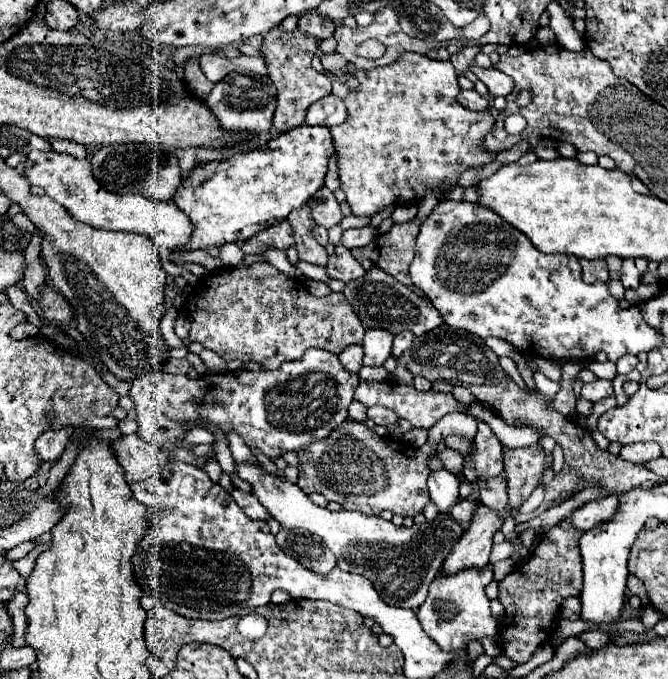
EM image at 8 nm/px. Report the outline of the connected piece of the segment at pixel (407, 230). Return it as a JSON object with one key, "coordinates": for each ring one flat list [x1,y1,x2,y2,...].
{"coordinates":[[411,219,407,223,395,223,389,233,379,235,365,247,351,249,357,261,369,259,375,267,391,273,399,283,405,283,413,291,421,295,419,289,413,287,411,279,407,277,411,259,415,257,415,239,419,233,419,221]]}

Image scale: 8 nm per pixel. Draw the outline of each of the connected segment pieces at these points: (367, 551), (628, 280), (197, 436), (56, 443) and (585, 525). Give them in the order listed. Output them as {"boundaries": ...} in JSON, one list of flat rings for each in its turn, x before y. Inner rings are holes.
{"boundaries":[[[249,463,237,465,237,475,251,483,253,495,275,517,283,529,305,529,319,535,325,545,335,553,341,571,359,573,373,581,375,589,389,605,417,609,427,599,427,589,437,577,451,547,463,537,463,527,449,513,439,515,431,523,413,527,395,527,381,517,369,517,359,511,329,511,311,503,311,499,293,483,283,477,269,475,263,467]],[[625,259,623,261,623,269,621,269,621,283,625,289,637,289,641,285,641,279,639,279,639,271,635,267,635,261,631,259]],[[199,427,199,429,193,429,193,433,189,433,185,441,187,441,187,443,209,443,209,445,211,445,213,439,215,439,215,437,213,437,207,429,201,429,201,427]],[[65,427,65,429,59,429,59,431,45,431,37,443,35,443,35,453,37,453,37,459,39,463,57,463,59,457,63,455,63,449,65,445,69,443,69,437,73,435,75,429,71,427]],[[611,495,607,499,589,501,581,509,573,511,571,521,573,521,575,527,587,531,587,529,593,529,597,525,603,525,603,523,611,521,617,511,619,511,619,499,615,495]]]}

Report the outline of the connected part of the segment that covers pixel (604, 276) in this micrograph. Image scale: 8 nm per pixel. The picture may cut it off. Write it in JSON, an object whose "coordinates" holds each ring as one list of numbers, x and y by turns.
{"coordinates":[[581,259,581,267,583,267,583,281,585,283,607,283,609,281,609,273,607,273,607,263,603,259]]}

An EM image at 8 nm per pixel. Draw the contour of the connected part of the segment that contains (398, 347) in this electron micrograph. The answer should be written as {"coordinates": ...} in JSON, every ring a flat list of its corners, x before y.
{"coordinates":[[401,331,399,335,395,335,395,341,393,341,393,357,399,357,411,343,413,343,415,335,411,331]]}

